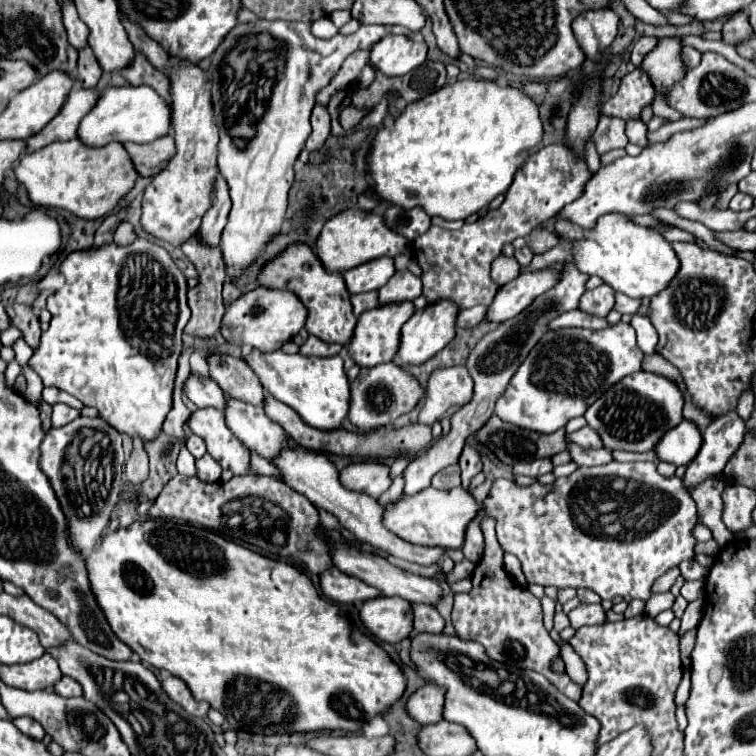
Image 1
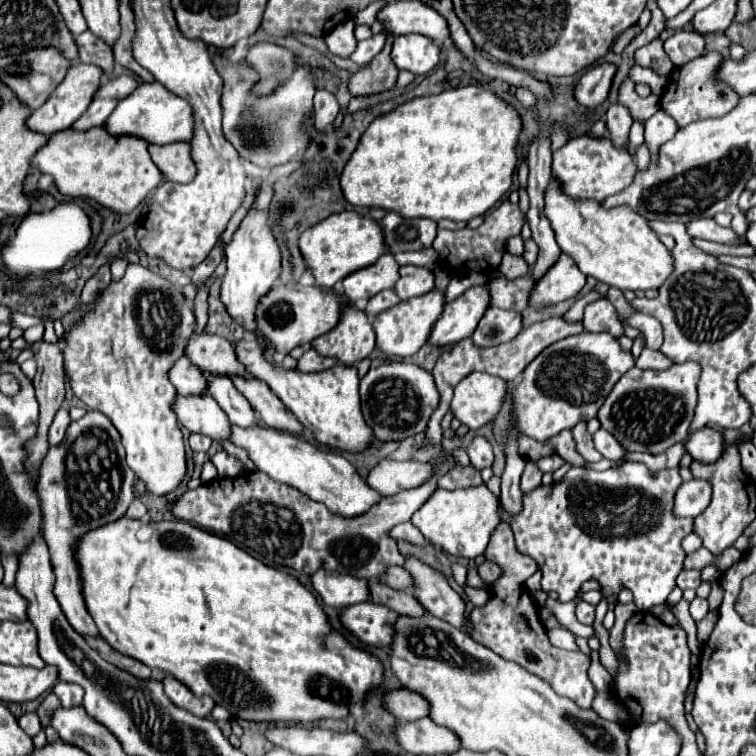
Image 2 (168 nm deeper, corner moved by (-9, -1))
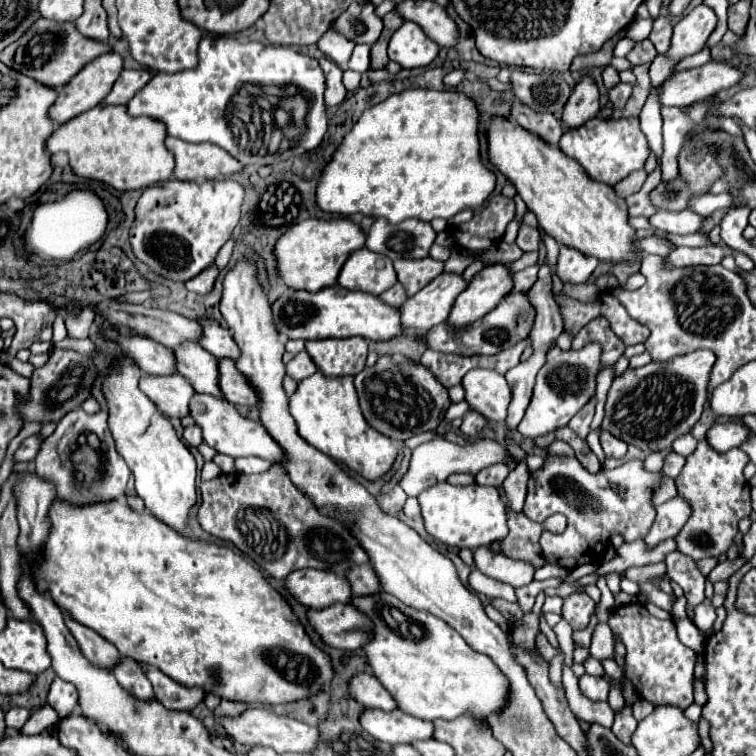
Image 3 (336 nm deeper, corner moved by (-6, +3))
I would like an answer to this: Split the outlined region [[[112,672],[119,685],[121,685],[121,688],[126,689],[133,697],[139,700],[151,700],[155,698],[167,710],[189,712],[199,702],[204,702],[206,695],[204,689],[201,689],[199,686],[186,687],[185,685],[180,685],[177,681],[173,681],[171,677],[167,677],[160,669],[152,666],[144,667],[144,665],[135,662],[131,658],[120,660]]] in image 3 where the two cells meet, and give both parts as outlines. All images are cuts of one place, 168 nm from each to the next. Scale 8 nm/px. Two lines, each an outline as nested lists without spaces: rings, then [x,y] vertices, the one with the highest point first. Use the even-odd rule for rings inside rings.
[[[124,658],[112,670],[121,688],[139,700],[151,700],[154,691],[145,676],[145,667],[131,658]]]
[[[145,667],[145,676],[150,681],[154,698],[167,710],[190,711],[199,702],[204,702],[206,692],[199,686],[186,687],[167,677],[160,669]]]

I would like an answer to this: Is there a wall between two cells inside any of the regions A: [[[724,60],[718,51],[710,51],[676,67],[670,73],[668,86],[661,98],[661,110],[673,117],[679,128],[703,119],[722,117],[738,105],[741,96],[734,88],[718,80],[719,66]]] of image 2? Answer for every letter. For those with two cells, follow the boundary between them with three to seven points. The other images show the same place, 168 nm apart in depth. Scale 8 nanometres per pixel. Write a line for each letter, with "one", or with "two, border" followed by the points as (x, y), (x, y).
A: one

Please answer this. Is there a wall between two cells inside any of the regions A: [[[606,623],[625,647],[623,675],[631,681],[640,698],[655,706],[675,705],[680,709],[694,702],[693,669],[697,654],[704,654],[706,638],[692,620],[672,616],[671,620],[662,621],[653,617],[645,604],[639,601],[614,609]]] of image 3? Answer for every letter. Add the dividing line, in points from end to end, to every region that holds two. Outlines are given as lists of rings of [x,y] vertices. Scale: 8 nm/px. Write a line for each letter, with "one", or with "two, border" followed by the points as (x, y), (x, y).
A: two, border (672, 619), (678, 638), (686, 646), (698, 653)

